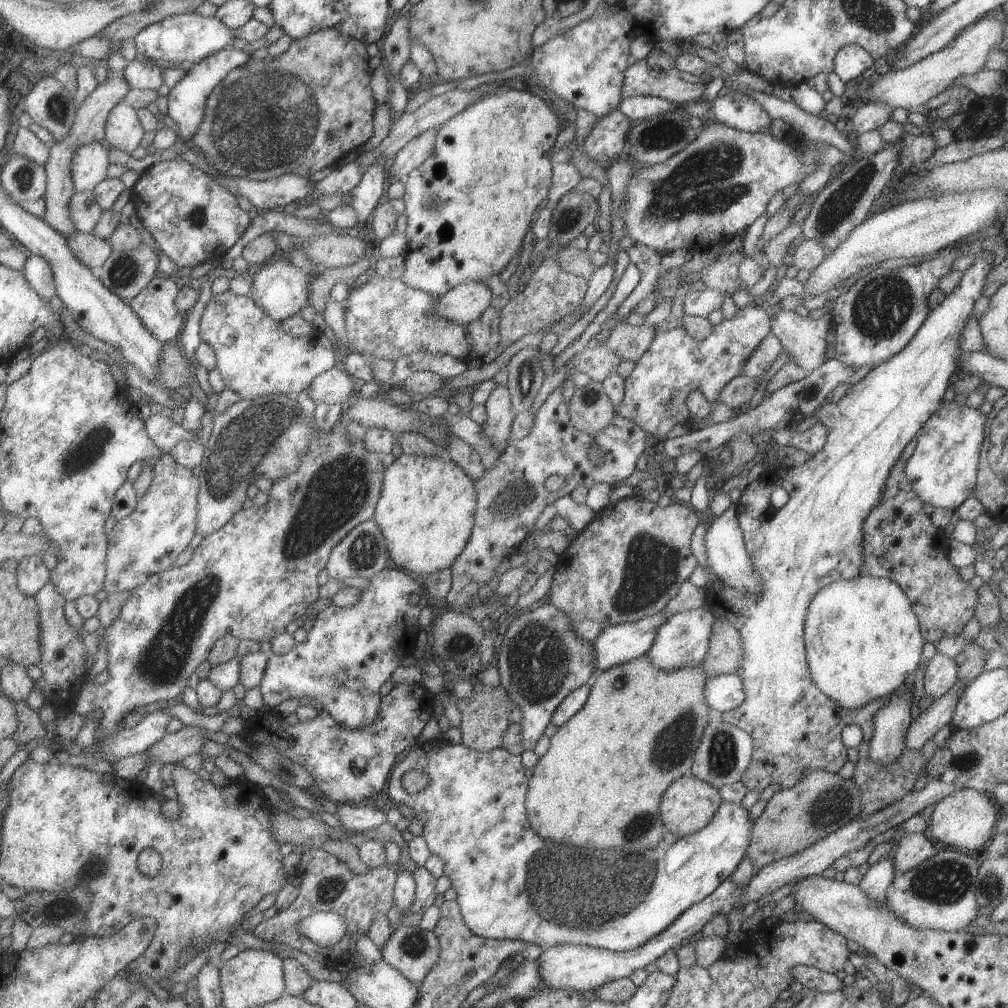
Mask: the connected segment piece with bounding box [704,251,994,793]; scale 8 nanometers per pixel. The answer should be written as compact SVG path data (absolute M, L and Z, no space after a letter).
M977 252L977 258L973 265L969 266L962 273L962 277L958 285L952 290L951 293L944 296L943 301L936 307L929 311L929 314L925 317L923 324L917 329L917 332L913 335L913 338L893 356L890 356L886 361L880 362L875 365L859 382L856 382L853 386L848 388L848 391L839 399L837 404L833 404L829 401L821 405L815 412L815 418L825 426L828 430L826 434L826 443L821 450L818 450L811 459L801 464L801 466L795 466L795 468L789 468L789 482L788 482L788 500L785 504L775 509L769 503L769 496L771 492L775 490L775 478L773 476L773 470L766 469L761 473L756 480L753 480L750 484L743 488L740 492L740 498L736 503L736 515L739 528L741 529L744 538L744 547L748 554L752 569L756 573L758 580L762 583L762 591L760 595L746 595L745 593L739 593L737 590L726 589L723 584L718 581L713 581L709 588L706 590L705 608L711 611L711 614L717 619L725 619L729 624L733 625L733 628L737 629L740 634L741 645L741 660L736 670L736 675L742 682L742 691L744 699L742 703L731 709L721 713L721 720L724 723L740 728L743 732L746 732L752 738L752 759L748 764L748 767L740 774L741 784L745 786L747 792L749 790L757 790L761 792L764 788L767 788L769 784L777 784L777 791L791 788L797 781L800 781L803 776L812 773L813 771L825 771L835 774L841 765L847 761L846 747L841 743L841 730L843 726L848 724L856 724L862 730L862 740L869 742L872 735L872 714L890 697L878 698L868 702L865 706L858 709L844 709L841 705L838 705L834 700L831 700L828 696L825 696L823 692L817 688L816 684L813 684L811 675L806 661L806 650L804 647L804 622L808 611L809 603L814 597L814 594L825 585L831 584L838 580L851 580L859 576L860 564L862 563L862 522L868 512L879 503L880 494L885 488L885 479L887 478L889 469L893 466L893 463L899 459L901 451L905 444L911 440L918 430L925 424L925 421L934 413L942 404L943 393L947 390L949 384L949 376L956 373L956 360L960 355L961 350L958 348L957 339L962 333L965 321L968 321L969 313L973 308L973 302L981 295L982 288L986 281L986 274L993 268L989 266L991 264L994 254L989 252Z

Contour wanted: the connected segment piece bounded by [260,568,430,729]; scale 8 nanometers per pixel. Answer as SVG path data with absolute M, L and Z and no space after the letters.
M385 568L370 580L370 586L363 591L361 600L349 608L330 604L317 616L309 630L307 640L295 645L287 654L273 652L260 686L265 706L279 706L285 700L296 698L300 702L315 700L321 710L330 712L345 728L364 729L379 719L383 696L381 687L391 680L393 672L401 666L405 656L412 656L419 647L418 638L423 628L417 624L419 612L429 604L430 594L423 579L405 569Z

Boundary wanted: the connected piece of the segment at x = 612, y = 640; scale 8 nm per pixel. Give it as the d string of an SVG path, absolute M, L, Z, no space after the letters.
M661 610L632 623L604 626L591 642L595 650L595 674L644 655L657 627L665 620Z

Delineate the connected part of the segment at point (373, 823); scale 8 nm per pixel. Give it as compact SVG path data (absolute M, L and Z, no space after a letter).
M372 801L361 805L337 804L334 815L345 829L352 832L377 828L387 820L387 814L379 810Z

